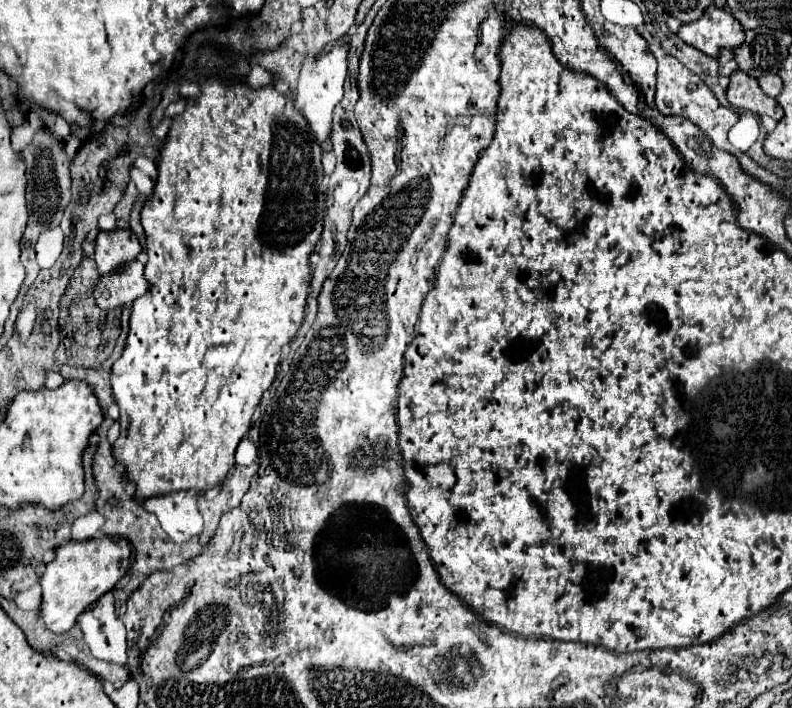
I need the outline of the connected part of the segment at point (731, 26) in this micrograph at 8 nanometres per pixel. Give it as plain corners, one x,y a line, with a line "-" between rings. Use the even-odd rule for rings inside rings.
710,5
704,9
700,19
682,23
682,27
678,29
678,37
688,45
700,49
702,53
718,57
722,47
734,49
742,45
744,29
728,9

